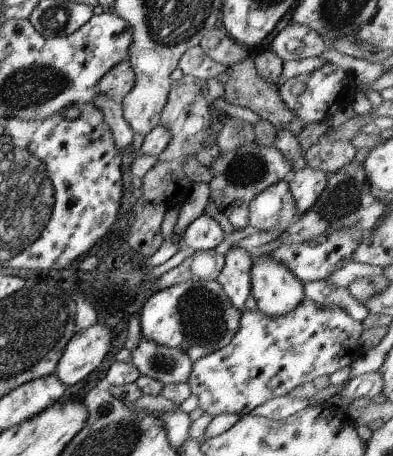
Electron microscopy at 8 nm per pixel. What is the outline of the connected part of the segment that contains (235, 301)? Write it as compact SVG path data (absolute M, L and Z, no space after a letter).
M231 248L224 254L224 266L216 277L230 304L241 314L246 312L245 300L251 291L250 269L252 262L241 248Z

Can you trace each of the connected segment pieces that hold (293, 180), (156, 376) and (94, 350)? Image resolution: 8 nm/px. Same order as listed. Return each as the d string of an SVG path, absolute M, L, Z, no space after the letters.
M305 166L293 172L287 184L296 205L296 214L305 213L325 188L326 176L321 170Z
M141 334L137 346L131 350L132 366L159 383L186 383L192 363L179 347L167 347L146 340Z
M97 323L74 333L55 366L55 377L66 388L81 382L100 366L110 346L109 329Z

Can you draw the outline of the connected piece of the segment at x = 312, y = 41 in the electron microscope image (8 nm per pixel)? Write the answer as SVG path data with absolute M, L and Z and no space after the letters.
M287 24L274 34L271 51L282 61L299 61L319 57L327 46L311 29L299 24Z

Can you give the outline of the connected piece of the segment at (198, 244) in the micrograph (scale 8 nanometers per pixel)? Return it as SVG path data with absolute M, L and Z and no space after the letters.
M201 214L199 218L193 220L182 232L181 244L193 251L207 251L215 248L225 237L219 224Z

